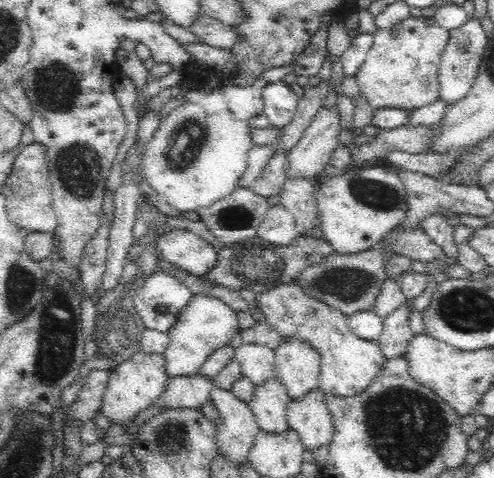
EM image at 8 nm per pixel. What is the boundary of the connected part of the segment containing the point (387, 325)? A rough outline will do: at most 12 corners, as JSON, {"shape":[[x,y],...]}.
{"shape":[[412,303],[383,317],[377,343],[387,360],[405,356],[415,335]]}

